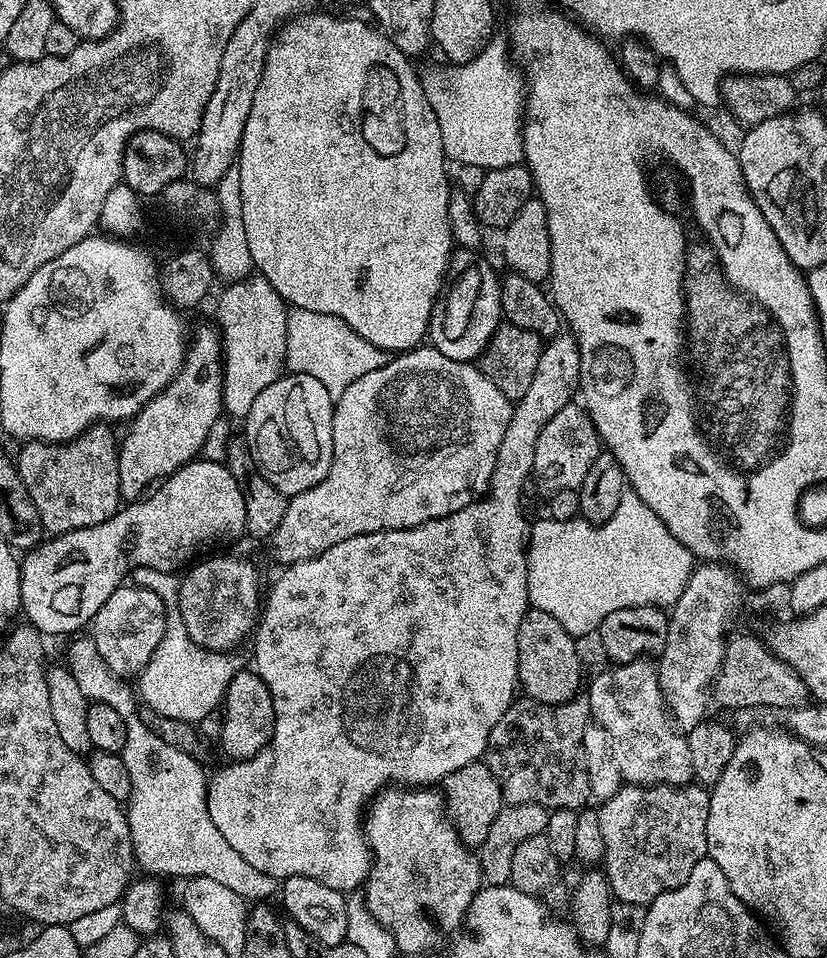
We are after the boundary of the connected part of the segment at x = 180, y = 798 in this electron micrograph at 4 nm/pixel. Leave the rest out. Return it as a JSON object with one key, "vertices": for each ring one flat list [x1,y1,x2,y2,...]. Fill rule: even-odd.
{"vertices":[[77,635,72,642,70,671,82,694,89,702,114,706,126,722,126,746,118,754,124,760,126,774,130,774,132,792,126,811,135,863,145,864,150,871,157,872,152,873,157,877,214,878,214,882,234,890,246,902,264,902,275,892,277,895,278,882,274,877,250,866,214,826,208,809,208,780,201,761,178,750,178,746,170,746,170,742,162,742,154,730,146,727,138,715,138,696,133,685,131,688,125,677,114,674,102,662,91,635]]}

